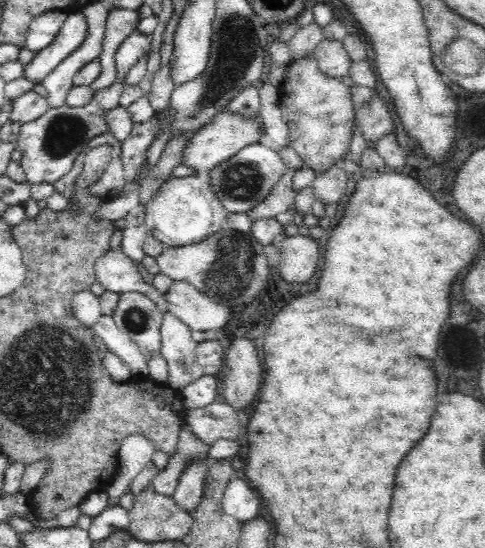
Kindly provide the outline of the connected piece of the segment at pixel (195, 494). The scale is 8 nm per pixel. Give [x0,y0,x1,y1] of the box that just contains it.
[172,460,210,515]

